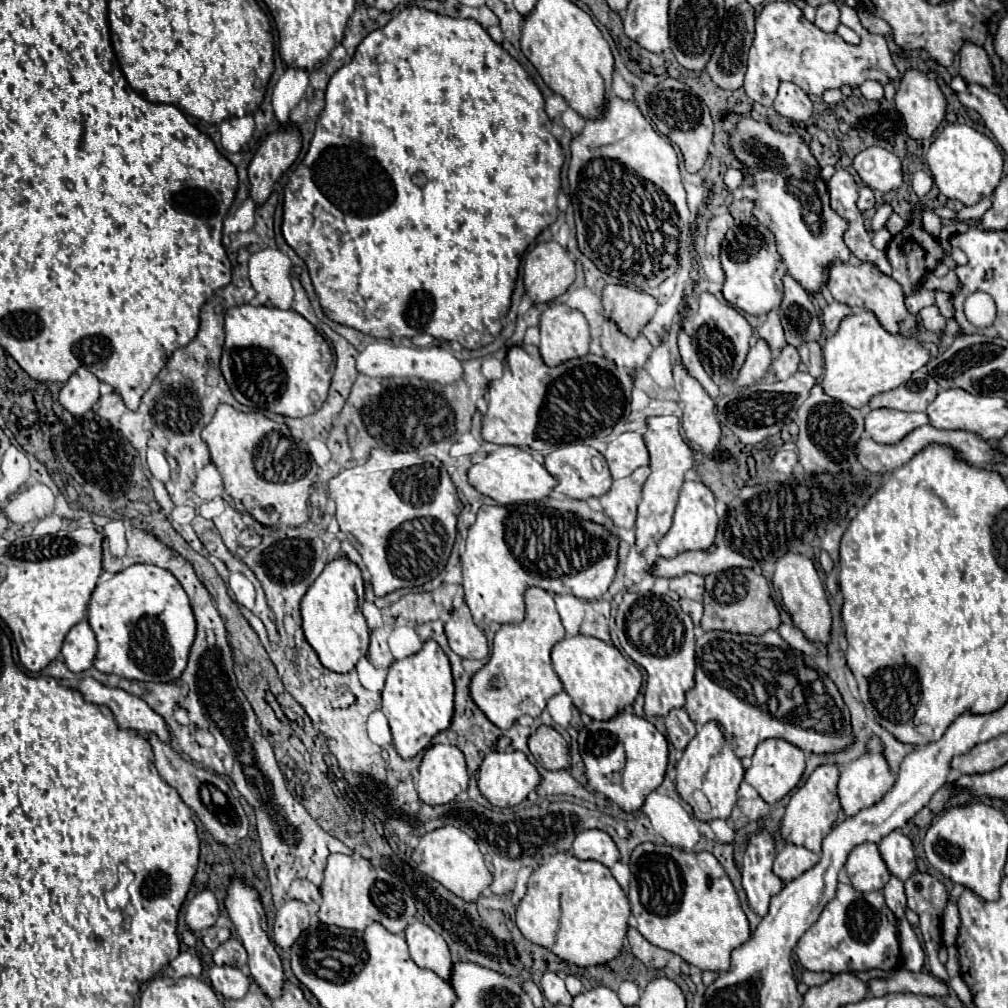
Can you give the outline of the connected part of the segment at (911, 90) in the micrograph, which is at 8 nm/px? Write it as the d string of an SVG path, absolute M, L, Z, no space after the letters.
M909 68L899 82L895 106L913 138L929 138L945 118L945 96L939 84L917 68Z

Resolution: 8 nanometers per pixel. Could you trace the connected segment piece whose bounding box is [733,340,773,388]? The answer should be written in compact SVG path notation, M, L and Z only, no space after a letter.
M757 340L757 344L751 346L751 350L747 354L747 360L741 366L733 386L735 388L745 388L745 386L753 386L753 382L759 382L765 376L765 372L769 370L771 360L773 360L773 356L771 356L769 346L763 340Z

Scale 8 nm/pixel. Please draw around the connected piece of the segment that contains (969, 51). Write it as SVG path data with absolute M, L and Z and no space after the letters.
M965 42L959 50L959 74L965 82L977 82L985 88L993 88L993 68L983 46Z

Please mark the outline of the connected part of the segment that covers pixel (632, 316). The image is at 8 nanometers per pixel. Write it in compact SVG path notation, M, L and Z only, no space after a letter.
M607 284L603 290L603 310L607 318L617 322L623 334L637 338L643 326L653 318L657 300L621 284Z

